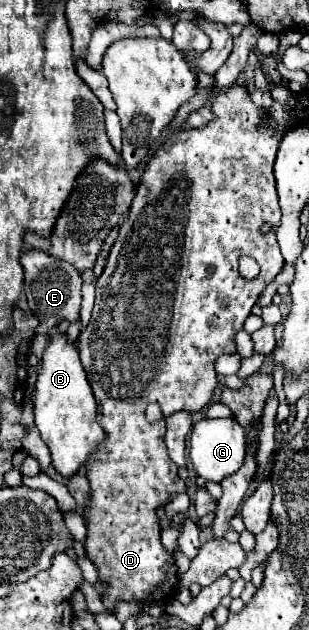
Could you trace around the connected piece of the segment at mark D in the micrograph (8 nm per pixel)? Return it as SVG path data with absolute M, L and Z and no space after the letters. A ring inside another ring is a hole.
M231 86L225 92L219 92L217 96L213 96L211 100L213 104L213 120L201 128L195 130L179 130L173 132L173 136L167 136L167 140L163 142L163 146L153 154L153 158L149 160L141 182L137 186L135 198L131 202L131 210L129 216L125 218L125 222L119 228L119 236L107 256L107 264L103 274L97 278L95 288L97 288L97 298L95 298L95 308L91 314L89 324L83 328L83 332L79 334L77 340L77 348L81 354L81 362L83 368L87 372L89 384L93 388L97 406L99 406L99 424L105 430L105 448L97 450L97 454L93 454L93 462L89 462L87 466L87 478L89 478L89 506L85 506L83 518L87 524L87 540L85 540L85 554L87 558L95 564L97 572L99 572L99 582L105 586L105 592L101 594L103 606L107 610L115 610L115 606L119 602L159 602L159 604L169 604L171 600L175 600L175 594L179 590L179 576L177 576L177 566L175 566L175 558L173 554L169 554L163 544L161 544L161 524L159 524L159 516L157 516L157 508L163 508L171 496L179 494L179 492L187 492L185 482L177 476L177 466L173 464L173 460L167 454L167 446L165 446L165 418L169 418L175 412L199 412L203 410L213 396L213 390L217 388L217 374L215 374L215 360L223 354L235 354L235 334L239 330L243 330L243 322L247 320L247 316L251 316L251 308L255 306L255 302L259 300L261 292L265 290L265 286L269 282L275 280L275 276L281 272L285 260L279 252L277 246L277 238L275 238L275 230L279 226L279 218L281 218L281 210L279 210L279 202L277 202L277 190L275 190L275 178L273 178L273 162L275 162L275 154L279 150L279 142L281 136L277 134L269 134L269 132L261 132L261 124L267 118L267 110L259 108L251 102L251 96L247 92L247 88L243 86ZM269 224L271 230L269 232L261 232L261 226ZM239 256L251 256L259 262L261 266L261 274L255 280L243 280L237 272L237 260ZM157 402L161 406L163 418L157 422L147 422L145 418L145 408L147 404Z

